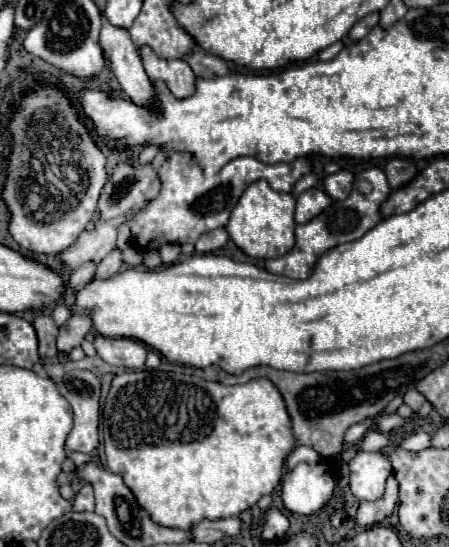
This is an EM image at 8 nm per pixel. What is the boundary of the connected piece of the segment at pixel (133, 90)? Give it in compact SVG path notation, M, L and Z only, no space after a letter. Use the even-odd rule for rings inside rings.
M103 17L99 39L103 53L113 63L113 75L129 99L139 107L147 107L153 115L161 115L163 111L159 107L157 89L143 69L143 61L131 43L129 31L109 25L109 21Z

